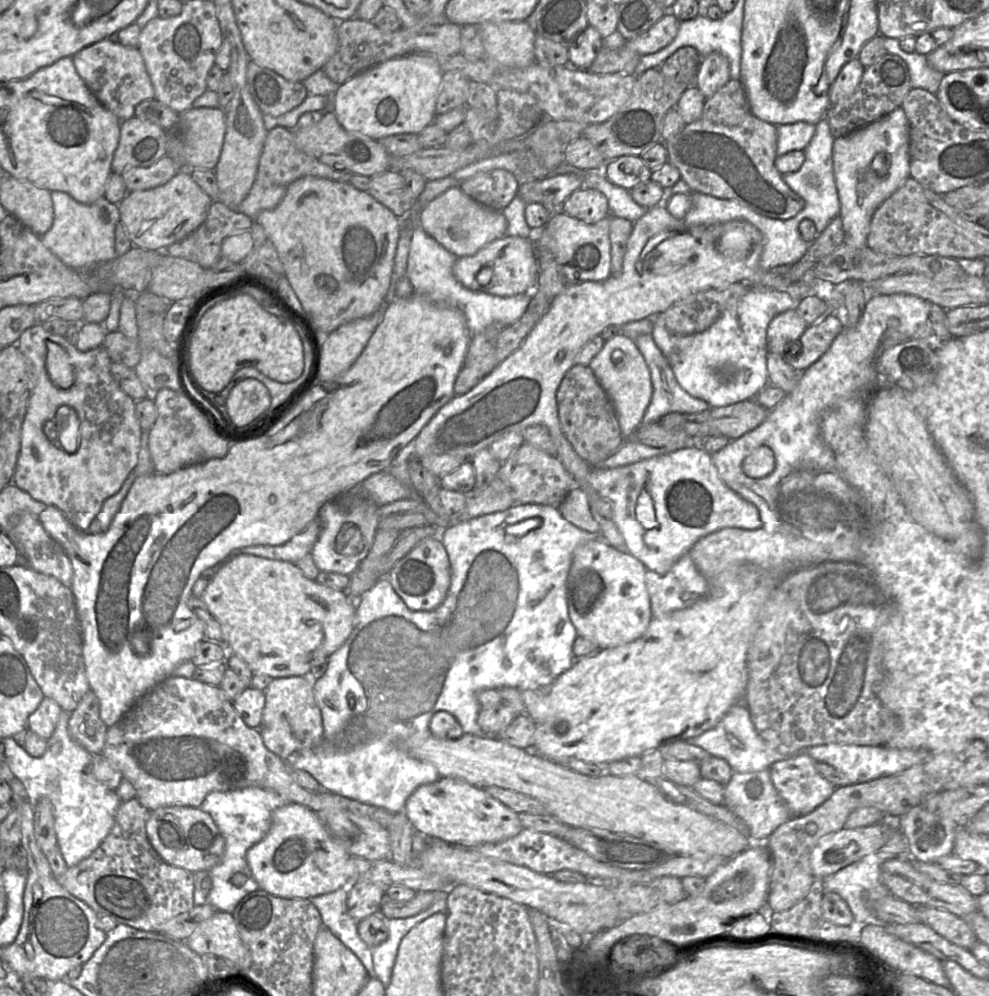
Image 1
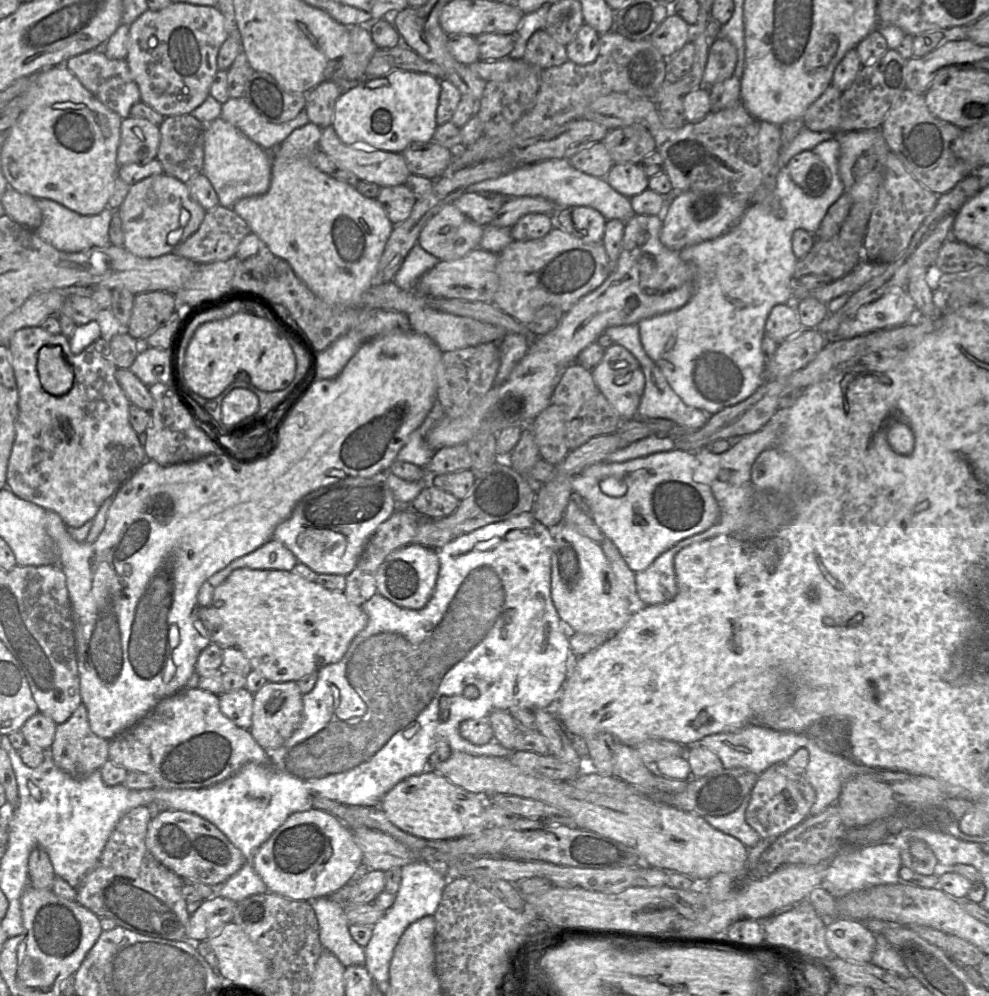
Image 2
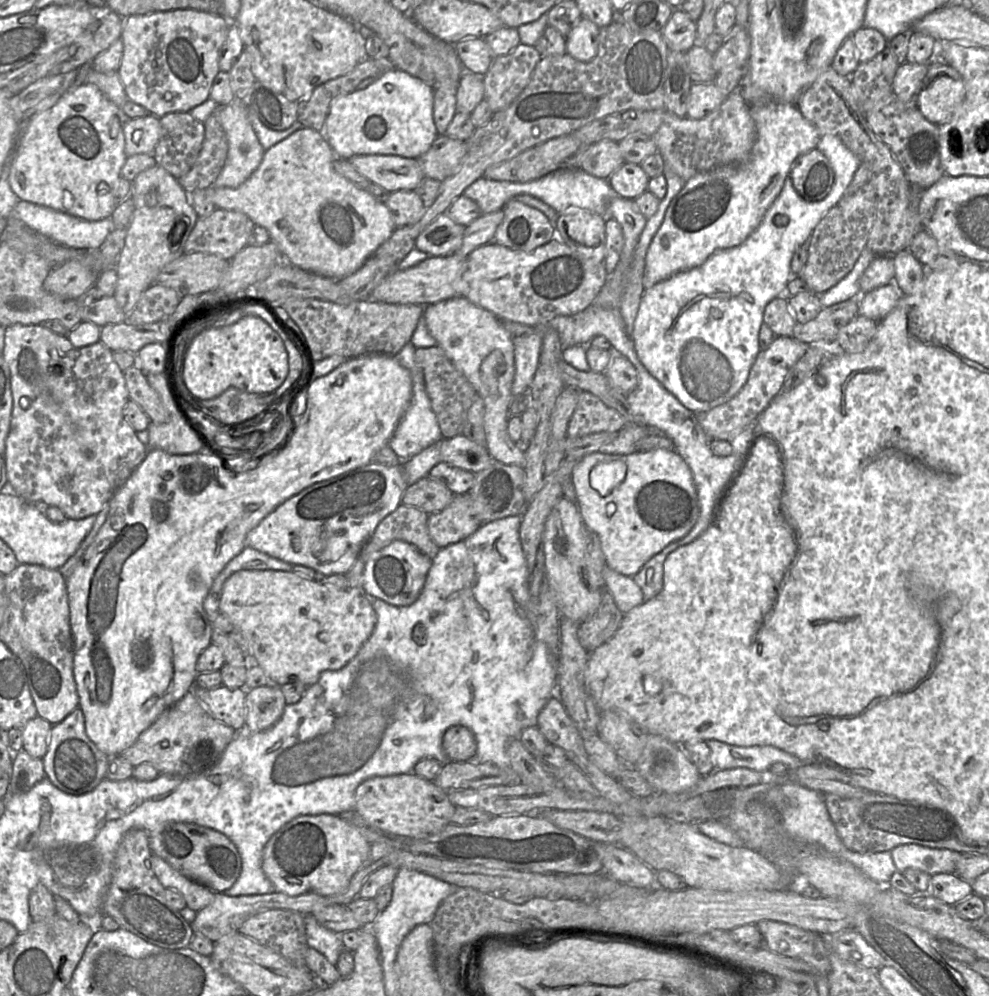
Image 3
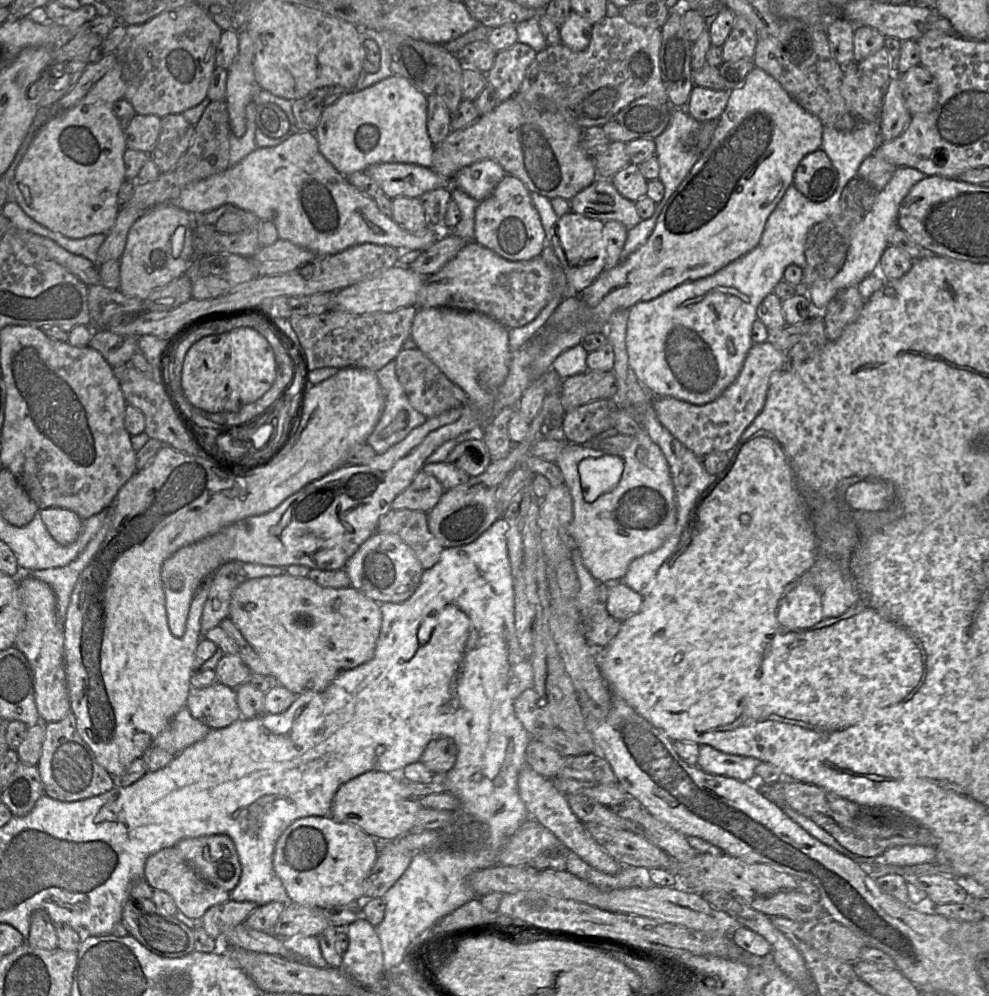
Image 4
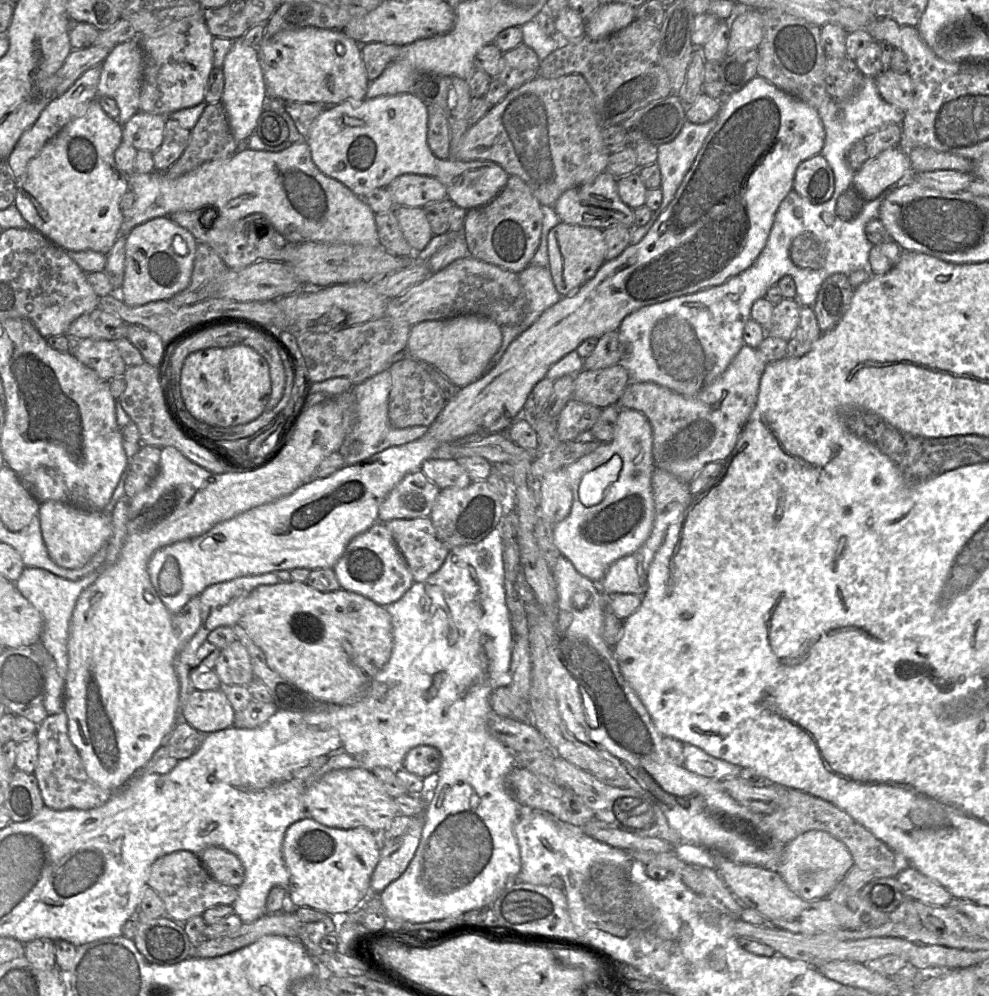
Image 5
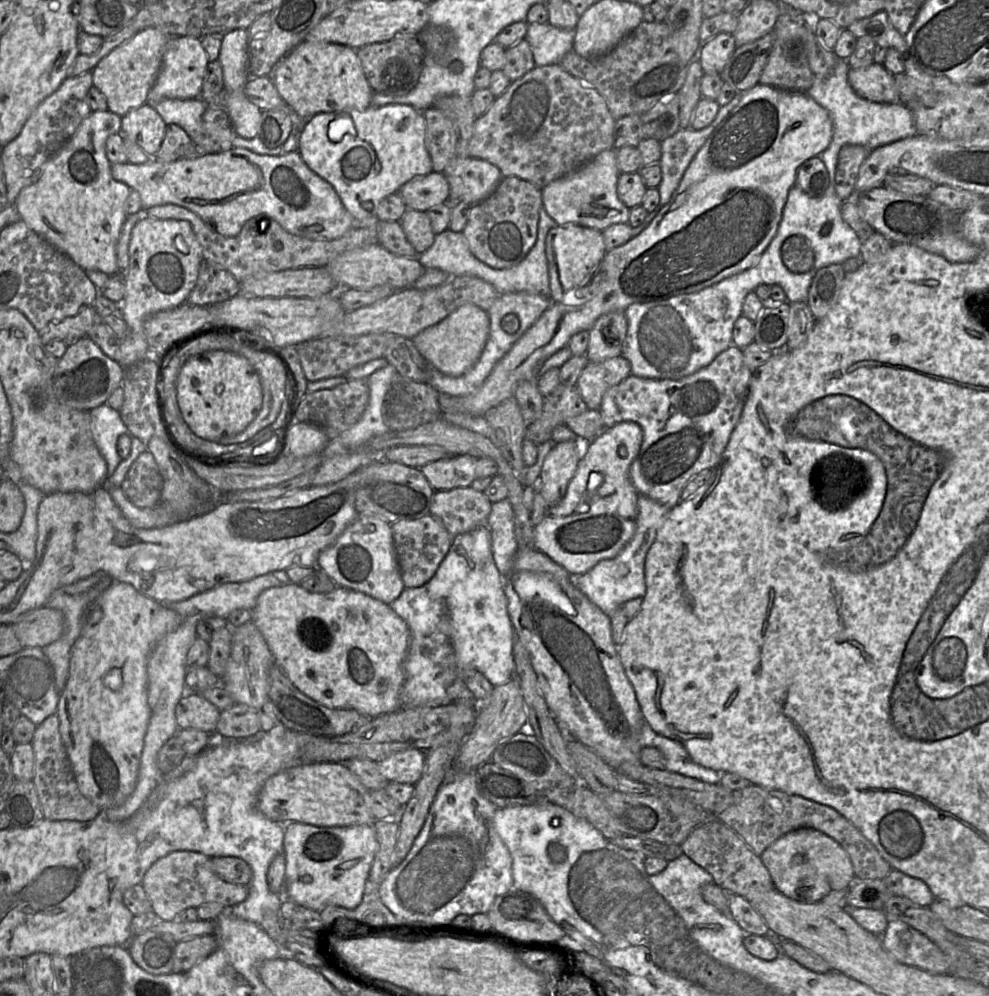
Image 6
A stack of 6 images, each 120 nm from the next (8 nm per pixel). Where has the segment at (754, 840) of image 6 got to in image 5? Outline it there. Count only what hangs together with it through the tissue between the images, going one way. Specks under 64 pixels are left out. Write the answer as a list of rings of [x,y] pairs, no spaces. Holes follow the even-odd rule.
[[[780,787],[778,795],[780,797],[779,808],[773,813],[765,814],[764,821],[779,840],[788,843],[798,835],[810,830],[826,831],[847,847],[852,855],[854,865],[858,868],[868,870],[879,867],[895,867],[896,859],[893,851],[833,803],[788,787]]]

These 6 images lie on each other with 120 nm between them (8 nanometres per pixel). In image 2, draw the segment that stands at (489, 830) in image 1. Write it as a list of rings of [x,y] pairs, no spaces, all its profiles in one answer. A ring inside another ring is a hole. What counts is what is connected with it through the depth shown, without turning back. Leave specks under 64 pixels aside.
[[[426,770],[398,782],[379,806],[401,830],[426,840],[447,840],[479,834],[487,829],[484,813],[488,798],[453,784],[435,770]]]

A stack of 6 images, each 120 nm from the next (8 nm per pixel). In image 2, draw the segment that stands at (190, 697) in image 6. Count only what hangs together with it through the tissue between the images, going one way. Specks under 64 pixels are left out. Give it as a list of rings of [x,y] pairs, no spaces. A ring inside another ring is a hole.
[[[242,688],[219,694],[221,712],[235,725],[250,729],[252,725],[254,694]]]

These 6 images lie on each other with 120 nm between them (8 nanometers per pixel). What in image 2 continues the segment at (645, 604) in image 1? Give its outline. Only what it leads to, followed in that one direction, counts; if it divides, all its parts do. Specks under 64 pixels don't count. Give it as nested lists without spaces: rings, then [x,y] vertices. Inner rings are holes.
[[[559,523],[549,528],[554,539],[551,572],[551,597],[562,621],[566,622],[575,632],[585,634],[602,634],[609,638],[622,630],[633,613],[637,610],[624,594],[623,587],[608,562],[601,546],[574,528]]]

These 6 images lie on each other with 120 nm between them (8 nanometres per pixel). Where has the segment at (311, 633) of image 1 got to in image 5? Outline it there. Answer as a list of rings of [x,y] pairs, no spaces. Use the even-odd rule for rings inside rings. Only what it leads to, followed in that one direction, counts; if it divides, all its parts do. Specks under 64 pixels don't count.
[[[305,582],[260,585],[243,602],[240,622],[265,654],[268,666],[306,693],[334,705],[359,700],[374,676],[386,665],[393,648],[393,625],[384,606],[352,591],[321,592]]]

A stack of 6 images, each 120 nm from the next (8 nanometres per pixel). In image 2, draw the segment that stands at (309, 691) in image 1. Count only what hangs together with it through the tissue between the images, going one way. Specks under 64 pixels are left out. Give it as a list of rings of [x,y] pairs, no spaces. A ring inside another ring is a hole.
[[[267,682],[254,694],[252,725],[249,729],[256,742],[264,749],[283,746],[302,721],[303,695],[297,682]]]

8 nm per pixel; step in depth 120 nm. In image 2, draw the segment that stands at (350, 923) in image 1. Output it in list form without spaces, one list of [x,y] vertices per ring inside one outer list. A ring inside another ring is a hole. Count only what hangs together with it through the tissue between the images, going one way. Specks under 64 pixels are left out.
[[[327,896],[308,901],[315,910],[323,948],[334,954],[345,967],[365,965],[365,949],[354,941],[349,932],[346,906]]]

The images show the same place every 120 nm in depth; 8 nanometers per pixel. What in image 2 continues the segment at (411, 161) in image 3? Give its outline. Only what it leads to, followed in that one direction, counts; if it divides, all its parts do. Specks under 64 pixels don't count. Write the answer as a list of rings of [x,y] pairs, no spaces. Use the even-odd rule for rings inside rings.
[[[332,124],[322,129],[318,147],[337,165],[352,172],[359,180],[376,184],[380,188],[405,184],[410,171],[400,152],[377,150],[370,146],[360,146],[366,149],[363,150],[354,146],[343,143],[336,134]]]

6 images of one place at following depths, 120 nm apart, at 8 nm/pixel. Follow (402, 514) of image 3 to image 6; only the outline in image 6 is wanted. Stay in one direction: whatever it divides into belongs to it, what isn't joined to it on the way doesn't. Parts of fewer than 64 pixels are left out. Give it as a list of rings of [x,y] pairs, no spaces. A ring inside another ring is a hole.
[[[425,515],[416,519],[402,519],[391,523],[394,547],[404,587],[418,587],[428,582],[439,564],[447,555],[452,544],[452,536],[442,522]]]

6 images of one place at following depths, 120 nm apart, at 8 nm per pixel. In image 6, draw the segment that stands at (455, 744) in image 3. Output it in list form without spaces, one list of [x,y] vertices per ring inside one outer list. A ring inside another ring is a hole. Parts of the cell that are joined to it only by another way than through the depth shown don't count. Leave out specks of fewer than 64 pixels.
[[[411,747],[397,751],[378,762],[381,774],[388,782],[415,784],[421,778],[425,767],[424,750]]]

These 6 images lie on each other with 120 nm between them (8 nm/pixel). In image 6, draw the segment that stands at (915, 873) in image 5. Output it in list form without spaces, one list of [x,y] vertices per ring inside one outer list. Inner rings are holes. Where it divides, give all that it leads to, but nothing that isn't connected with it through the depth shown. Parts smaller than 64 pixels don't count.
[[[892,870],[883,881],[893,896],[908,898],[919,906],[928,907],[936,899],[923,880],[899,870]]]

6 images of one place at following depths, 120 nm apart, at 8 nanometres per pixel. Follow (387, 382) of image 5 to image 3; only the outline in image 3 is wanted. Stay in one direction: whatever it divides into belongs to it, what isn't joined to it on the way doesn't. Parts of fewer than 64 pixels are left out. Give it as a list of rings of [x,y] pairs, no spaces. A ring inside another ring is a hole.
[[[409,341],[398,354],[395,355],[396,360],[410,372],[412,378],[412,398],[410,405],[398,423],[388,443],[388,447],[400,458],[400,463],[403,460],[411,459],[423,449],[443,439],[436,415],[432,410],[431,402],[426,392],[422,369],[414,360],[415,350],[416,348]]]

